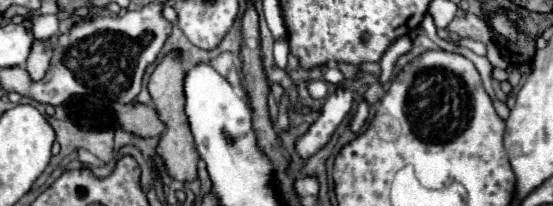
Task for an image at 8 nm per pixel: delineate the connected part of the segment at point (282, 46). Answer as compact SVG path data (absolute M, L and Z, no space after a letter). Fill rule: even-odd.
M278 40L274 42L274 60L278 68L286 68L286 58L288 58L288 42Z

